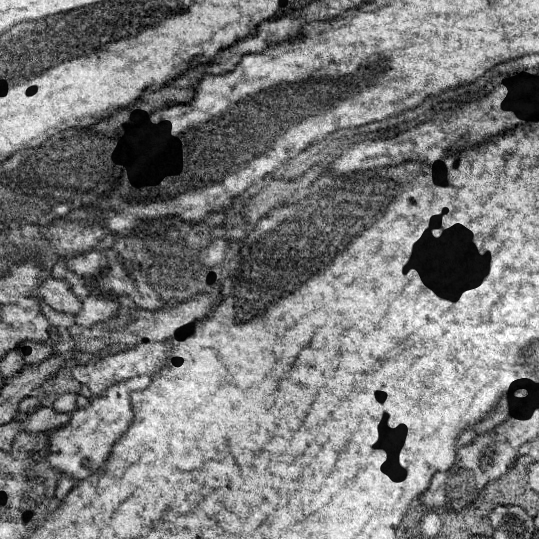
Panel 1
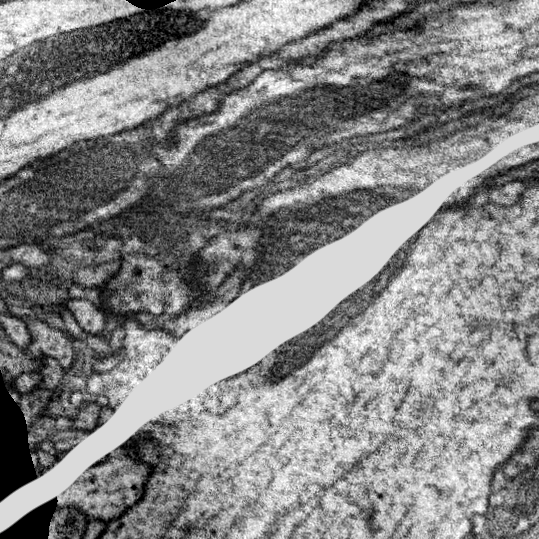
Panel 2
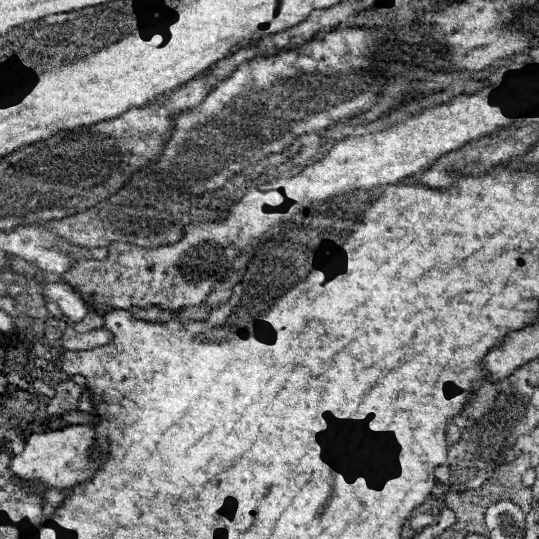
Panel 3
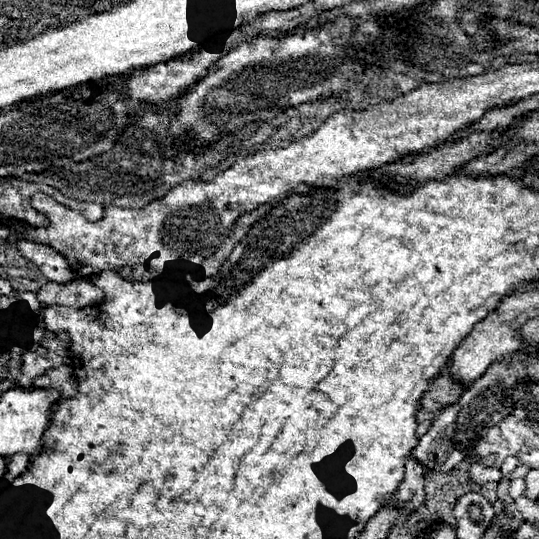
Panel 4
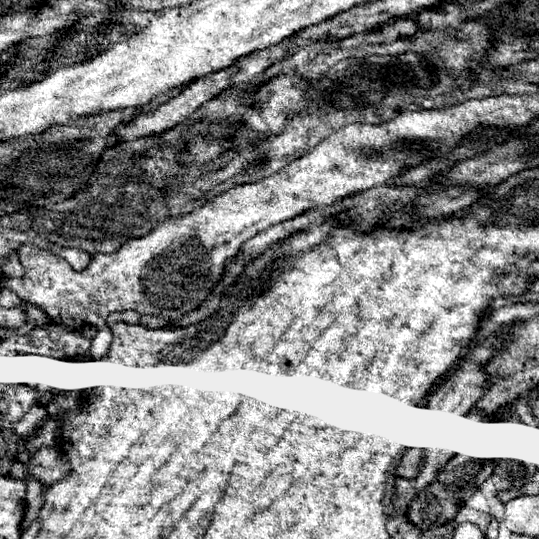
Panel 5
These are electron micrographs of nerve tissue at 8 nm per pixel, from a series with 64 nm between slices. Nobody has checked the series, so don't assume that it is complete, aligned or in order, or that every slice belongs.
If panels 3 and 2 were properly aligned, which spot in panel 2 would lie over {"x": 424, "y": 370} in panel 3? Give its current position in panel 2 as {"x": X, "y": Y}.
{"x": 461, "y": 412}

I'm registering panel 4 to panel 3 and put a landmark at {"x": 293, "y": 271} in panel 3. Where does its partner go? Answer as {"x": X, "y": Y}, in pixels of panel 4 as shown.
{"x": 281, "y": 246}

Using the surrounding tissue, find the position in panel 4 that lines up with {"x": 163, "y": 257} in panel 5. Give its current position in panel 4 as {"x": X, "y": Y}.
{"x": 178, "y": 213}

